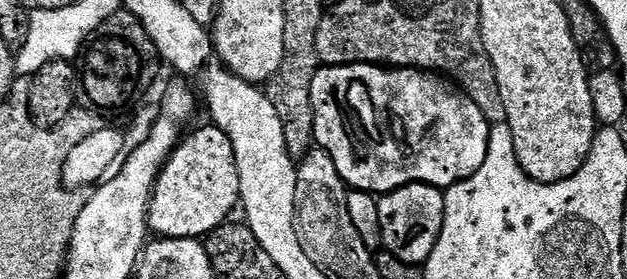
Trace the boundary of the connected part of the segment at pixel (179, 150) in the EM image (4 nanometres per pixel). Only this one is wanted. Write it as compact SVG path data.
M215 126L201 128L193 132L182 144L174 147L170 157L165 162L156 184L153 195L149 197L149 213L147 228L154 237L166 237L168 240L192 240L204 238L210 232L230 219L233 207L238 207L241 199L239 190L239 170L235 162L235 154L227 134Z

